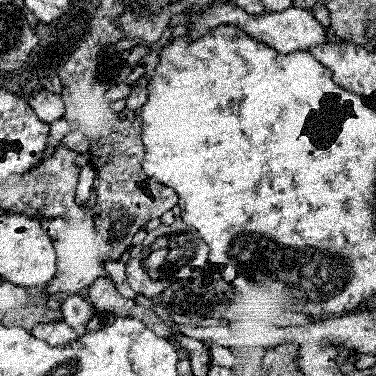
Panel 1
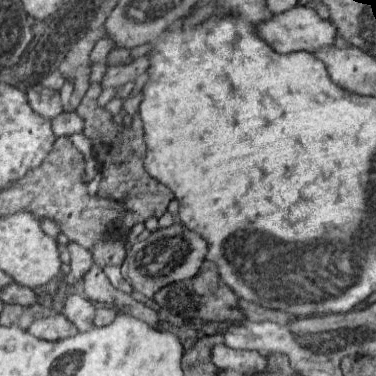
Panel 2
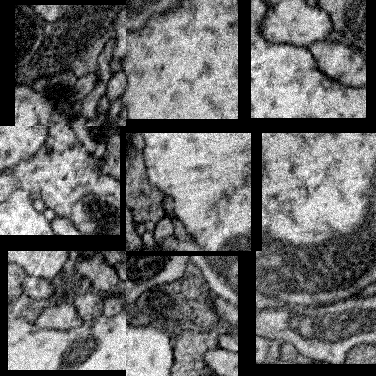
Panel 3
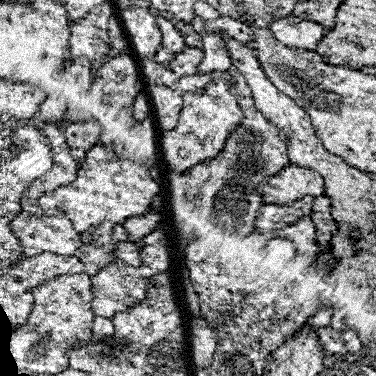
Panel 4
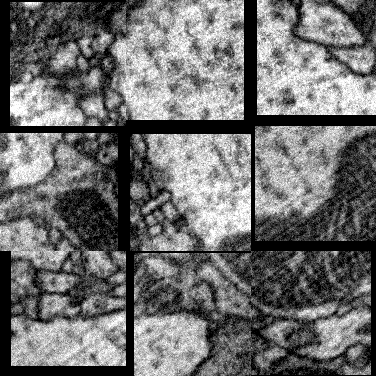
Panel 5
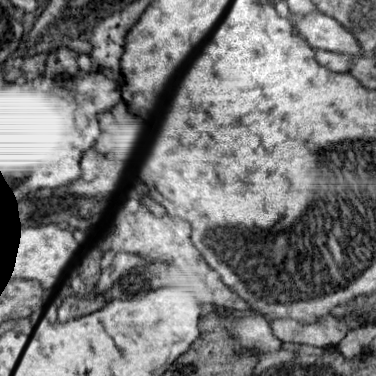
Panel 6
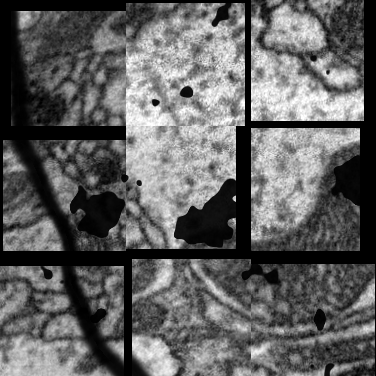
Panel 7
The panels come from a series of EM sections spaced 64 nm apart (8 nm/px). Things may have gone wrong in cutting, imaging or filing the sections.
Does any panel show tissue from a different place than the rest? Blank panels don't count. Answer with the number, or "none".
4

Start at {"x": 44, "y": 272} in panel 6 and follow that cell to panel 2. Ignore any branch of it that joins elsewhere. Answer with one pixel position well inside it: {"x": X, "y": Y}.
{"x": 15, "y": 244}

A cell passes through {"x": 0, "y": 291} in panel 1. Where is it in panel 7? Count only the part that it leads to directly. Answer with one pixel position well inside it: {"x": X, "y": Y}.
{"x": 49, "y": 303}

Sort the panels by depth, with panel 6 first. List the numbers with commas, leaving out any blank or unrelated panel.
6, 5, 7, 3, 2, 1

